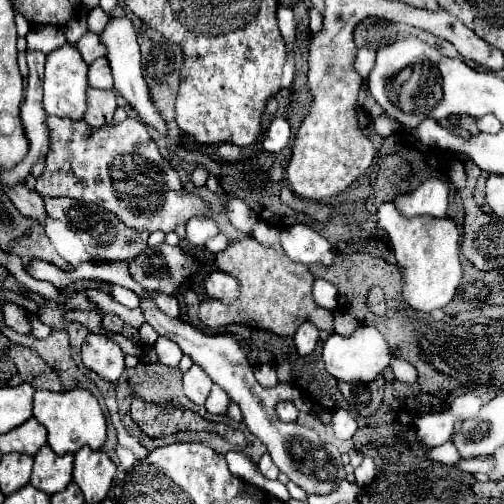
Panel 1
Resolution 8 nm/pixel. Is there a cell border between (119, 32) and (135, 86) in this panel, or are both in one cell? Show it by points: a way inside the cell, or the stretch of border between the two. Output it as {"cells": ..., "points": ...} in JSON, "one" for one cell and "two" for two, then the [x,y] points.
{"cells":"one","points":[[125,59]]}

